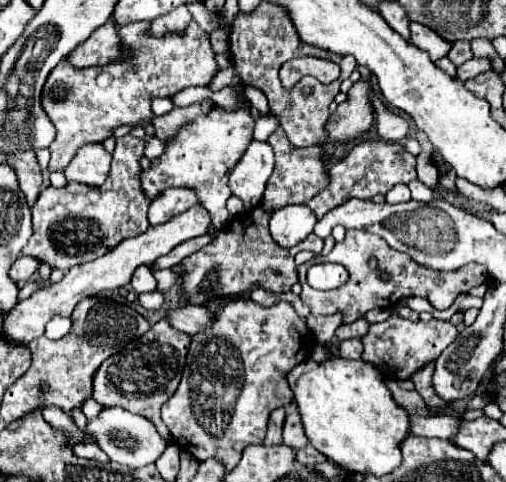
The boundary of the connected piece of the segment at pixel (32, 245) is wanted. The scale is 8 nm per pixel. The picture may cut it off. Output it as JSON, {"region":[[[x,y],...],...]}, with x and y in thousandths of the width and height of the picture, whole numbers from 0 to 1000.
{"region":[[[259,278],[231,286],[219,361],[211,378],[196,390],[180,390],[156,378],[136,378],[125,390],[97,386],[81,394],[77,415],[61,432],[65,490],[42,527],[77,535],[77,544],[89,544],[101,556],[132,564],[144,552],[200,535],[239,498],[279,485],[291,473],[291,432],[294,432],[294,415],[275,394],[275,361],[279,361],[275,330],[285,324],[285,307],[287,295],[263,286]]]}

